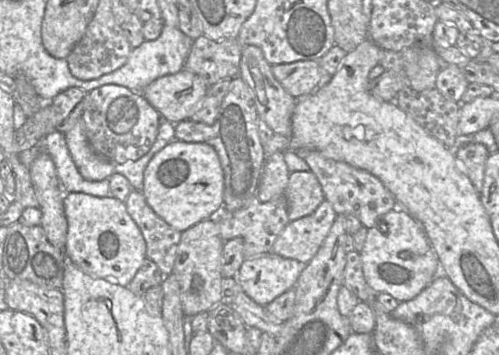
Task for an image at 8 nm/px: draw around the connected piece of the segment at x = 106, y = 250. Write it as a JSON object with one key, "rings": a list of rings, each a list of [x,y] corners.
{"rings":[[[69,193],[63,205],[68,223],[65,258],[93,278],[127,286],[147,256],[145,239],[127,212],[125,202],[111,197]]]}

